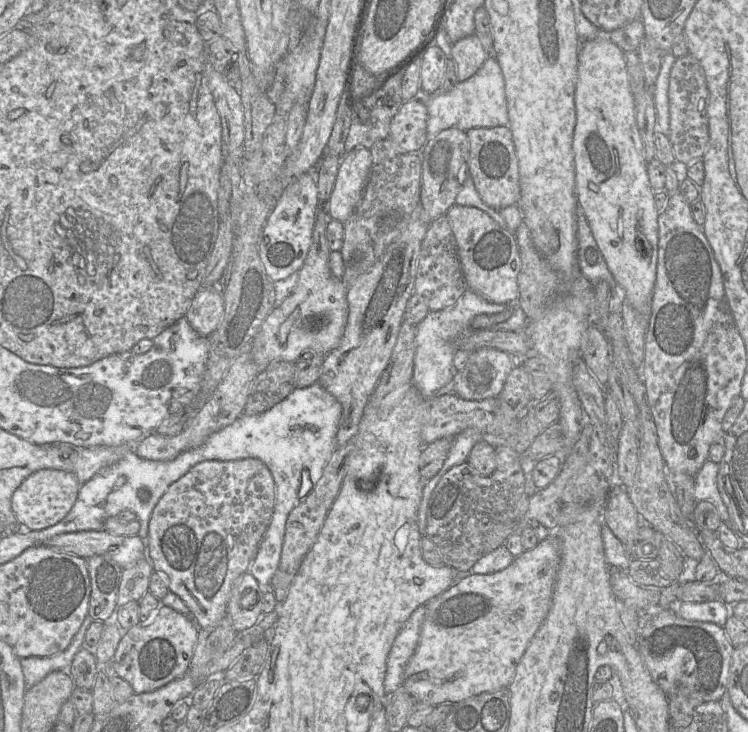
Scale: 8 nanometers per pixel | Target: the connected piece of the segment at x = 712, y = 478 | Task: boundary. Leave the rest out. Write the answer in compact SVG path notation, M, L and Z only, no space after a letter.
M707 460L695 475L694 497L697 502L708 500L718 509L720 519L723 523L730 525L731 521L726 505L724 504L717 487L717 475L719 464Z

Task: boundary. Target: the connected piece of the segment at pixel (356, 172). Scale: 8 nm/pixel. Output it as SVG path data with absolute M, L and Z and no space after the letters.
M358 146L345 152L328 201L328 216L344 223L361 201L372 165L368 148Z

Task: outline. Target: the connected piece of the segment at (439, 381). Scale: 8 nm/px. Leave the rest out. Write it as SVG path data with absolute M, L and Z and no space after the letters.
M467 288L453 306L438 311L430 311L416 326L415 356L412 386L424 398L453 393L453 358L455 341L470 330L470 323L478 315L494 315L507 309L509 305L487 301Z

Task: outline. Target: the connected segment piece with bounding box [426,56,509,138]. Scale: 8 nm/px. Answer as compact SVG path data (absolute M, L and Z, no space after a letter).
M494 56L488 57L473 76L458 82L451 91L439 90L429 94L429 98L426 102L428 138L452 127L466 132L473 128L509 126L504 77Z

